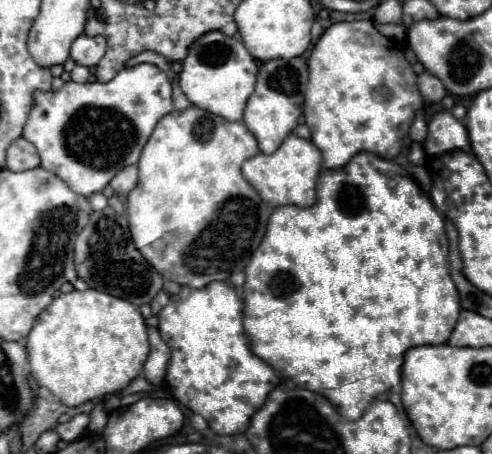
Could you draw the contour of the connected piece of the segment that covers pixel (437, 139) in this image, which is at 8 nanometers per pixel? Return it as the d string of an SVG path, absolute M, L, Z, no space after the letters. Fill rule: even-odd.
M440 110L432 116L424 148L432 156L452 150L472 150L466 126L460 120L456 120L448 110Z

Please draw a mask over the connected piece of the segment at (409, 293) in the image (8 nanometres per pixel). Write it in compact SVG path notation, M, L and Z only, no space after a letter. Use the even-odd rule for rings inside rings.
M370 152L356 154L346 166L336 170L324 170L316 184L318 200L310 208L298 208L298 206L280 206L272 212L268 220L266 234L260 242L260 246L252 252L252 258L242 272L232 272L228 282L232 286L242 304L244 304L242 325L244 334L248 338L248 346L258 358L264 358L276 372L286 374L292 382L298 386L304 386L306 390L318 392L326 396L332 402L332 406L340 412L346 420L356 420L364 414L368 404L378 396L388 392L390 388L400 384L402 376L402 360L404 352L414 346L422 344L446 344L460 314L460 294L450 278L448 272L448 238L444 244L444 218L432 204L432 200L422 192L422 188L396 164L390 160L384 160Z

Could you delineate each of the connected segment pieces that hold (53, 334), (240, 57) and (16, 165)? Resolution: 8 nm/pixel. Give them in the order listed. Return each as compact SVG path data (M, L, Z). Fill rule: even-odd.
M88 288L84 292L72 290L70 294L60 294L56 300L52 300L52 304L36 320L36 326L30 330L26 348L32 378L38 382L38 386L48 388L64 406L80 406L88 400L104 398L108 394L124 390L142 372L150 342L146 322L134 304Z
M208 32L190 46L190 52L182 62L178 82L182 92L194 106L200 106L202 110L208 110L226 120L242 122L246 102L256 88L258 70L258 62L248 54L238 36Z
M18 138L8 146L8 154L6 154L6 168L8 170L30 170L40 166L40 156L34 148L32 142L28 142L26 138Z

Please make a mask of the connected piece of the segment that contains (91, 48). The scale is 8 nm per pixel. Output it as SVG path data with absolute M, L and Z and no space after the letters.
M82 34L82 36L76 38L76 42L72 44L72 48L70 48L70 58L72 58L78 66L90 68L90 66L96 66L96 64L102 60L104 52L106 52L106 42L104 42L104 38L100 38L100 36L90 38L90 36Z

